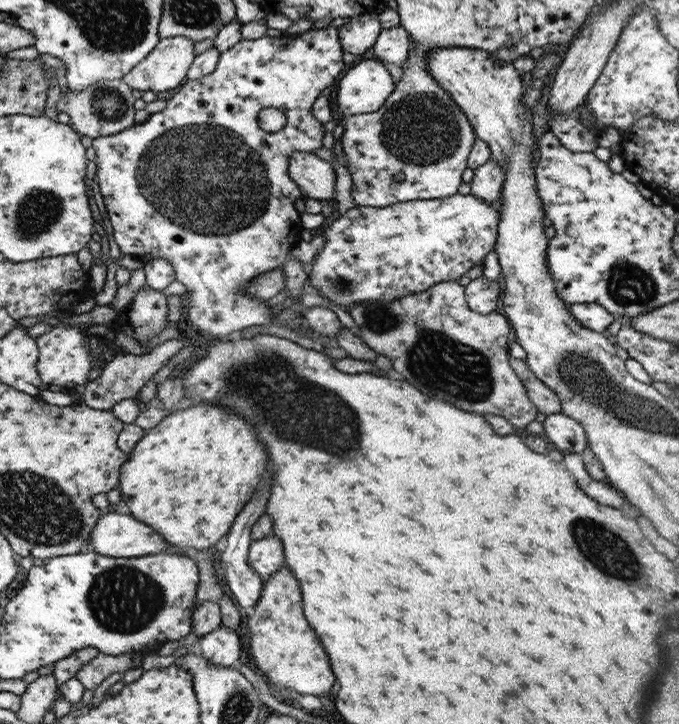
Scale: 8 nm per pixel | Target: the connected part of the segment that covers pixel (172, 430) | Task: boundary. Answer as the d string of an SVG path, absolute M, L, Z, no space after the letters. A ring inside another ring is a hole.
M196 403L192 406L169 412L169 415L164 417L156 427L147 431L145 435L137 442L132 452L128 453L129 460L121 467L120 474L120 492L122 495L122 502L129 506L130 514L133 517L137 517L144 524L150 525L156 532L161 533L163 537L171 546L170 550L181 554L190 548L195 548L197 552L208 550L209 552L218 548L232 528L235 518L240 514L240 511L244 508L244 505L249 501L249 498L253 495L257 489L258 483L266 476L266 464L268 464L268 451L264 448L264 444L258 439L254 426L248 423L246 419L222 406L218 406L214 403Z

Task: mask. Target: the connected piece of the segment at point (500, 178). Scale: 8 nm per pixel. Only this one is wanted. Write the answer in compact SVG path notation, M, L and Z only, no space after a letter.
M490 158L482 166L475 169L471 181L471 194L488 204L501 202L501 191L505 180L505 171L496 160Z

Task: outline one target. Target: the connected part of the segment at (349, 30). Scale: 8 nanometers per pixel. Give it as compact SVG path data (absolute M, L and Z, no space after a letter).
M362 13L351 17L349 22L338 27L338 38L344 52L358 55L372 49L383 29L378 18L376 13Z

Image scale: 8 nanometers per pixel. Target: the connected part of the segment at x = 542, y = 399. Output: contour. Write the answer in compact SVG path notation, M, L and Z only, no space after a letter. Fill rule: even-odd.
M510 355L510 366L520 377L526 388L529 399L542 414L561 412L561 402L557 393L547 386L530 370L526 360L520 360Z

